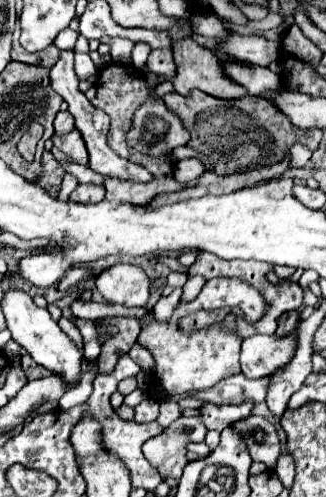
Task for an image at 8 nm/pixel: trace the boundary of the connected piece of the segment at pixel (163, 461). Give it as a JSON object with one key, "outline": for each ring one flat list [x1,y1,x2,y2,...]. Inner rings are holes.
{"outline":[[179,417,173,421,165,433,149,439,143,445,145,459,155,465,161,477,175,477,179,479,183,467,187,465,185,459,185,445,191,441,203,441,207,435,207,427,199,417]]}

